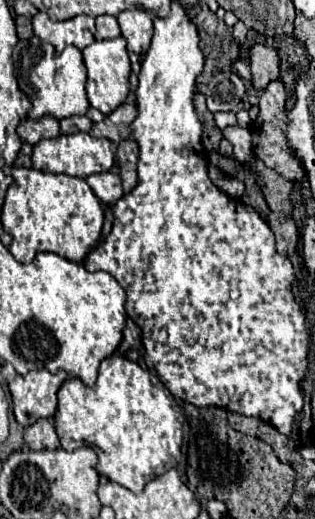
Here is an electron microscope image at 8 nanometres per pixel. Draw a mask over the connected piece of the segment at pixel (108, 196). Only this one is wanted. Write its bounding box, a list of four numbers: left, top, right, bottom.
[86,172,124,204]

